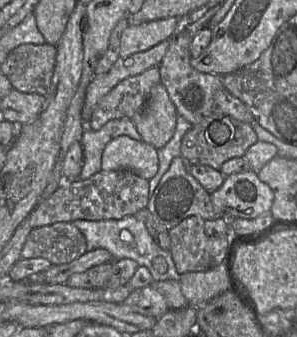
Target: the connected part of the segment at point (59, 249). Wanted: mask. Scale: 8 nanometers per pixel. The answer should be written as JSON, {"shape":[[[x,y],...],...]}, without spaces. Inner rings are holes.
{"shape":[[[58,222],[31,230],[22,259],[44,258],[53,266],[68,264],[86,251],[86,238],[72,222]]]}

